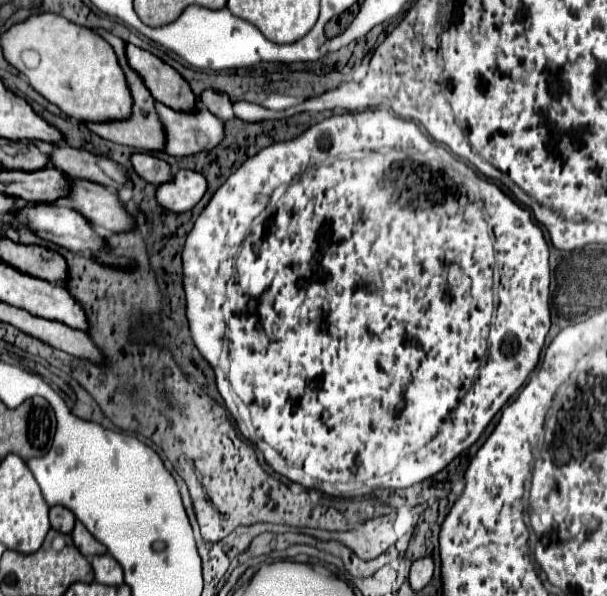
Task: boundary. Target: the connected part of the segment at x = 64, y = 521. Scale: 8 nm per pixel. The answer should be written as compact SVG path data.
M53 506L49 510L49 520L55 530L65 532L65 534L71 534L71 530L75 526L75 514L71 510L67 510L65 506Z

